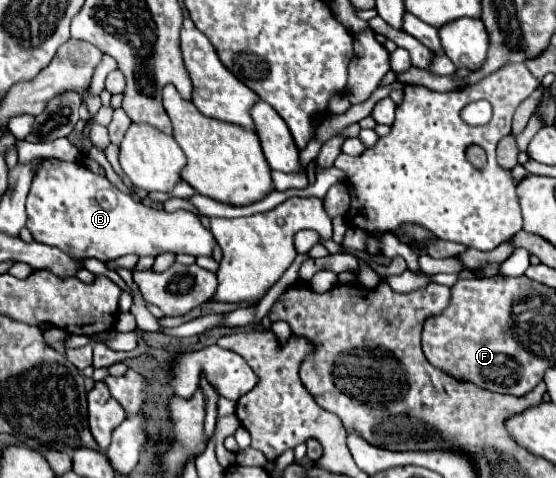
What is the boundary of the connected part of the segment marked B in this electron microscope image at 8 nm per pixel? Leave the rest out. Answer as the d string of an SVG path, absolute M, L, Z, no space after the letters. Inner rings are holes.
M45 159L43 167L33 179L31 191L27 195L27 229L31 231L33 239L51 247L59 247L73 255L75 259L83 257L97 257L99 261L117 259L121 255L139 255L139 257L157 257L161 253L187 253L187 255L211 255L217 241L215 235L207 227L203 227L199 215L179 209L175 213L153 209L143 205L141 201L133 199L131 195L121 193L109 179L89 171L81 161L59 161L59 159Z

